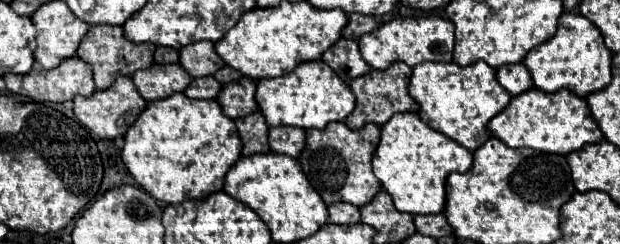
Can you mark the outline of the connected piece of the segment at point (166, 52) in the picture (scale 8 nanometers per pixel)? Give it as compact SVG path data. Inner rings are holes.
M156 48L154 62L156 64L176 64L178 62L178 52L170 50L170 48Z

